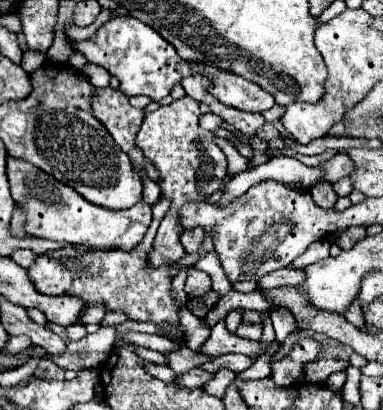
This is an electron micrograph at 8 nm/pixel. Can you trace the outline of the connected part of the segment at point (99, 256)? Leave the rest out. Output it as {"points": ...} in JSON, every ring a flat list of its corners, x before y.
{"points":[[161,199,152,206,152,222,141,245,131,251,77,251,77,249,59,249,37,257,29,267,29,277,33,277,35,289,43,295,77,295,85,301,87,307,95,303,105,303,109,311,129,313,133,321,151,321,163,325,165,331,173,331,179,325,177,305,171,297,171,279,169,267,161,265,157,269,147,265,147,253,151,251,160,221,165,216,170,202]]}

